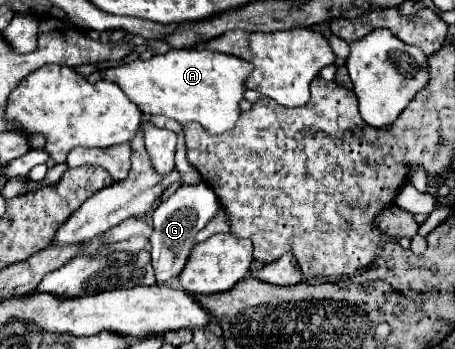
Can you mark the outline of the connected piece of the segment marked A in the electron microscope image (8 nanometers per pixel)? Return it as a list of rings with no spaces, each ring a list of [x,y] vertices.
[[[170,50],[150,60],[134,60],[118,68],[108,68],[88,76],[90,82],[110,80],[144,112],[174,118],[180,124],[196,122],[210,134],[232,130],[240,116],[240,102],[246,92],[246,78],[252,64],[236,56],[208,50]]]

